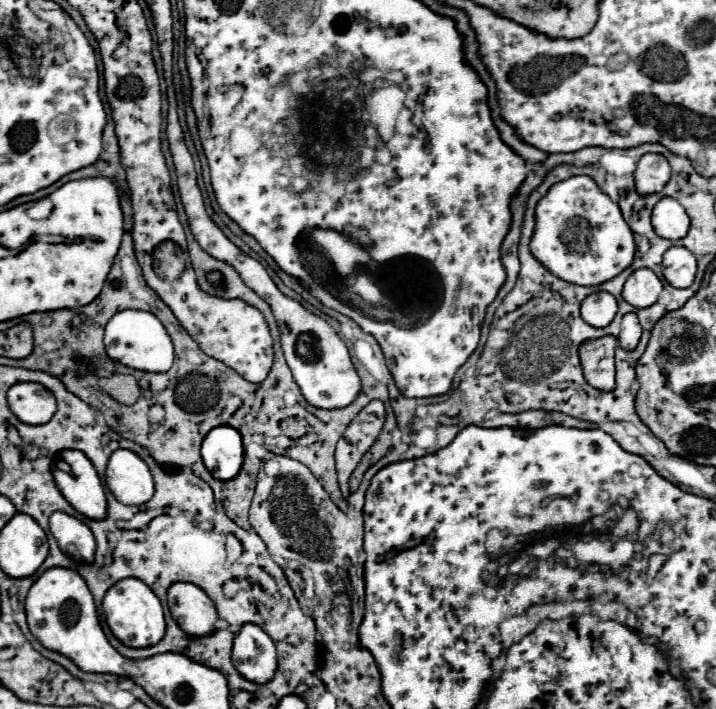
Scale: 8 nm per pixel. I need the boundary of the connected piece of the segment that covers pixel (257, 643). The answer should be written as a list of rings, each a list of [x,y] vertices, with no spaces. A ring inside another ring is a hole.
[[[254,623],[242,625],[234,635],[232,663],[248,681],[268,683],[278,665],[272,639]]]

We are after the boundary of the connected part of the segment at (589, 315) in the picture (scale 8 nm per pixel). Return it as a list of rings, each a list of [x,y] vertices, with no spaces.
[[[606,291],[592,293],[582,303],[582,319],[592,327],[608,327],[616,311],[618,311],[618,303]]]

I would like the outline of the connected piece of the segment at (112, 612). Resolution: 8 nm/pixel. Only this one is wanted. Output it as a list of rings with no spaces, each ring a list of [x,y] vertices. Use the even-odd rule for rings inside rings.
[[[122,579],[116,585],[112,585],[104,595],[102,607],[106,613],[106,623],[112,629],[114,637],[120,639],[126,647],[150,647],[164,637],[166,623],[162,605],[154,591],[140,579]]]

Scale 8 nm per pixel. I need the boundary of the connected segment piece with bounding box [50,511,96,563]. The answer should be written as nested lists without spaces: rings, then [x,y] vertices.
[[[56,511],[50,515],[50,531],[62,551],[66,551],[68,545],[74,545],[78,549],[80,557],[86,563],[92,563],[96,541],[94,541],[92,531],[80,519],[76,519],[68,513]]]

